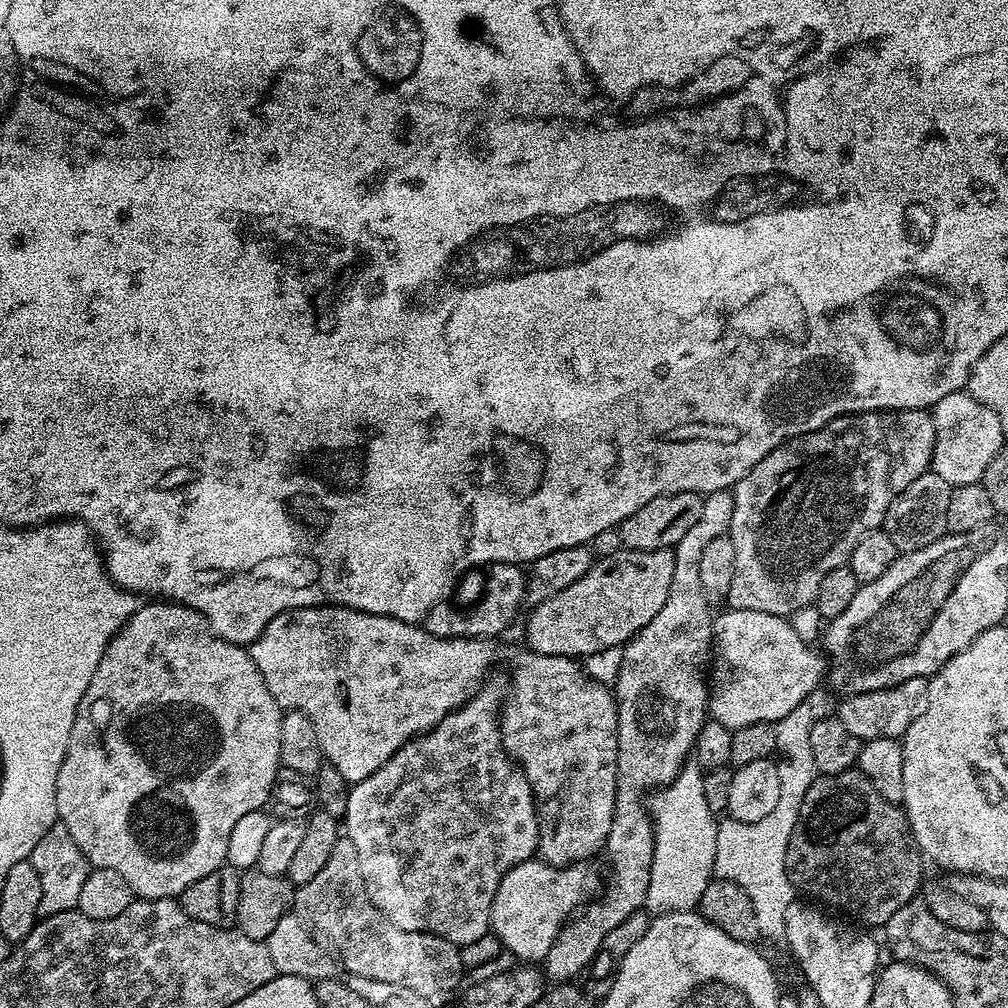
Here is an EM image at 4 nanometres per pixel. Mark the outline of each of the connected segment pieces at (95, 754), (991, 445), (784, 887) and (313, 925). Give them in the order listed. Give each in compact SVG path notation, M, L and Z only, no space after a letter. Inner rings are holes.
M141 603L132 619L126 621L120 633L109 642L102 654L102 662L98 662L98 670L94 670L94 678L90 678L90 686L86 686L86 694L82 694L82 702L76 708L74 726L70 730L66 754L62 758L56 783L56 814L59 823L70 830L74 846L82 850L93 869L105 868L114 870L114 874L122 874L132 893L139 899L179 898L186 886L194 886L198 878L206 878L206 874L225 867L230 830L234 830L234 825L245 814L261 811L268 804L274 778L281 768L281 715L282 710L278 702L274 702L274 694L266 690L266 682L262 682L262 674L258 674L258 666L254 666L247 647L223 640L213 632L200 612L184 604Z
M966 390L946 394L931 409L932 421L934 422L934 454L932 455L931 471L938 474L938 478L946 478L950 485L979 484L986 474L986 466L990 466L994 454L998 454L1000 447L1006 443L1006 433L1002 430L1002 422L998 422L998 414L990 410L978 398L971 396Z
M808 702L800 704L775 724L776 764L781 794L774 812L756 823L738 822L727 817L719 823L717 830L713 875L720 880L732 881L746 890L754 902L754 914L758 914L758 922L765 933L783 933L786 906L796 899L795 888L786 871L786 850L800 820L806 792L819 775L810 747L810 732L816 719L816 713L810 705Z
M347 838L337 840L334 850L330 850L330 858L326 858L326 866L322 866L310 882L296 888L294 915L304 923L313 942L347 975L394 982L394 986L406 986L406 990L429 998L461 987L461 949L429 932L411 932L394 926L394 922L370 902L358 870L354 842Z

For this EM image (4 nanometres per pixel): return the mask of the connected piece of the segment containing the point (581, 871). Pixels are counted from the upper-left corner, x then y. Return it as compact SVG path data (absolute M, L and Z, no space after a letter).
M533 858L511 868L502 878L498 894L494 894L491 935L496 935L520 962L543 961L573 913L593 897L596 872L592 866L588 862L561 866Z

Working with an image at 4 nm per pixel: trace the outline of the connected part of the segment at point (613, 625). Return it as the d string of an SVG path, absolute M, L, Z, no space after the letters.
M659 548L645 552L621 550L597 558L590 570L578 578L578 582L566 586L566 590L558 590L558 594L546 598L546 602L535 605L529 611L532 613L528 616L527 647L543 656L587 658L627 644L651 622L654 614L658 614L658 610L662 610L662 605L666 603L666 594L670 594L670 582L674 582L675 557L673 549Z

